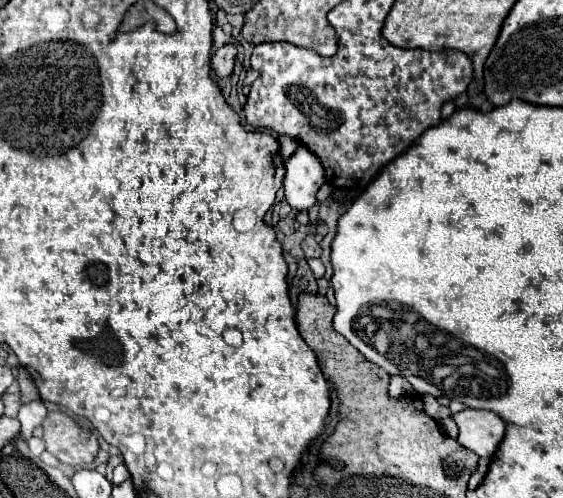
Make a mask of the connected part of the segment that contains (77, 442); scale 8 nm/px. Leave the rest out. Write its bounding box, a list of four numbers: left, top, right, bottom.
[41,412,99,466]

